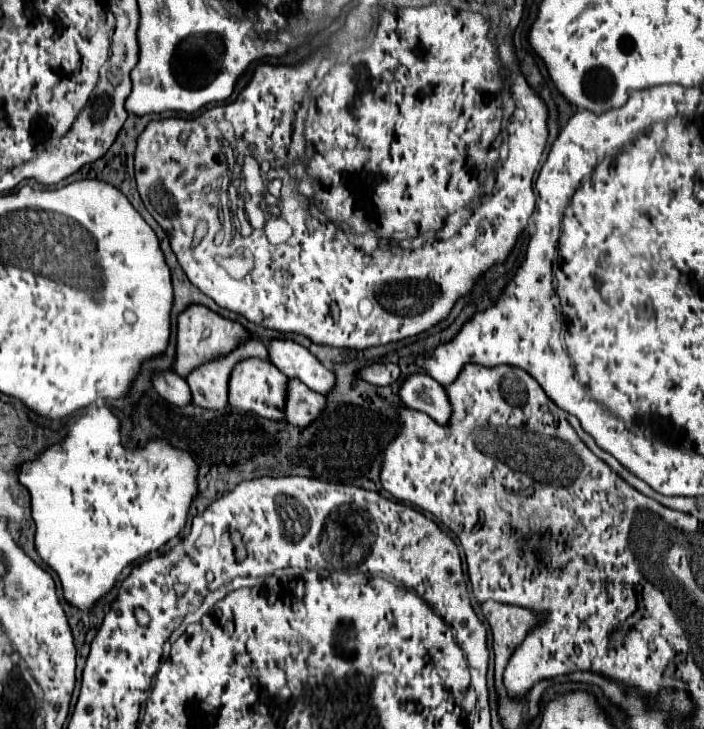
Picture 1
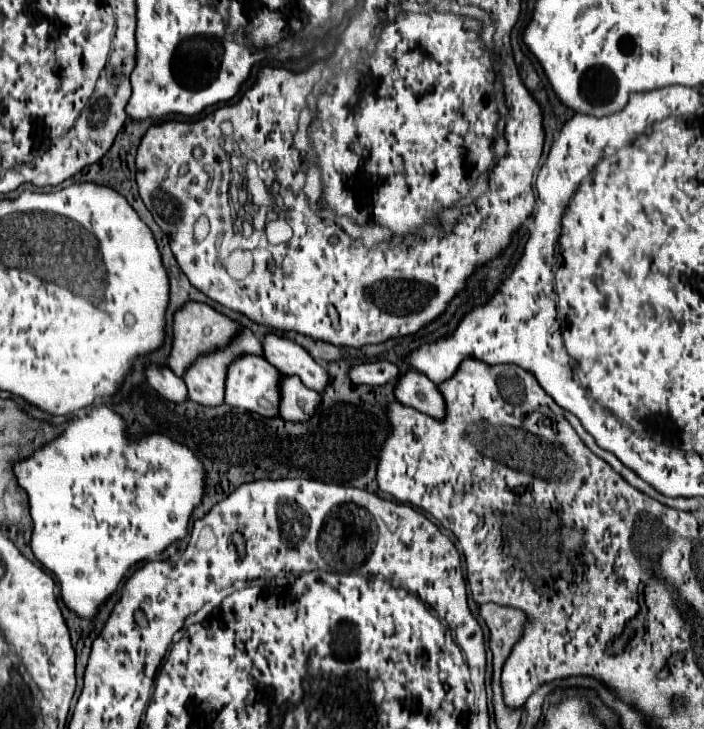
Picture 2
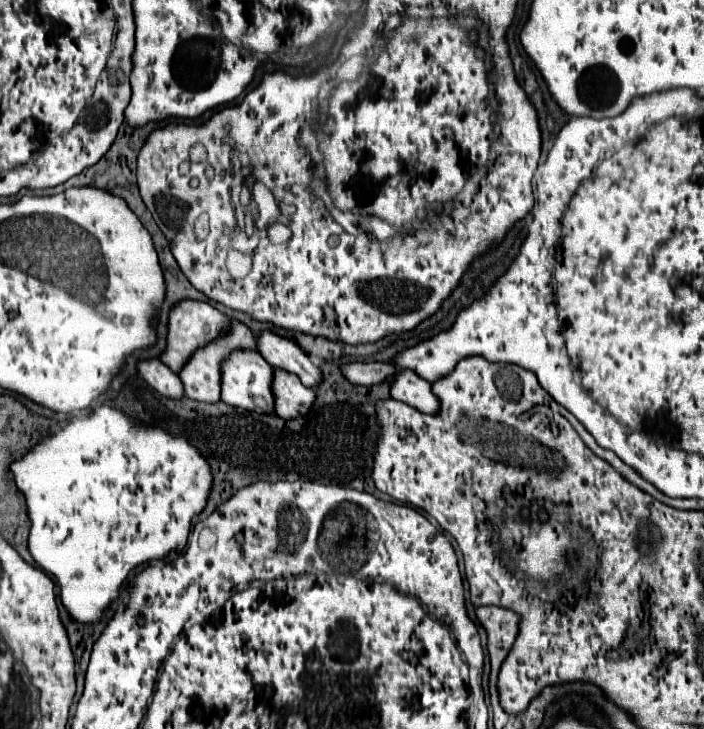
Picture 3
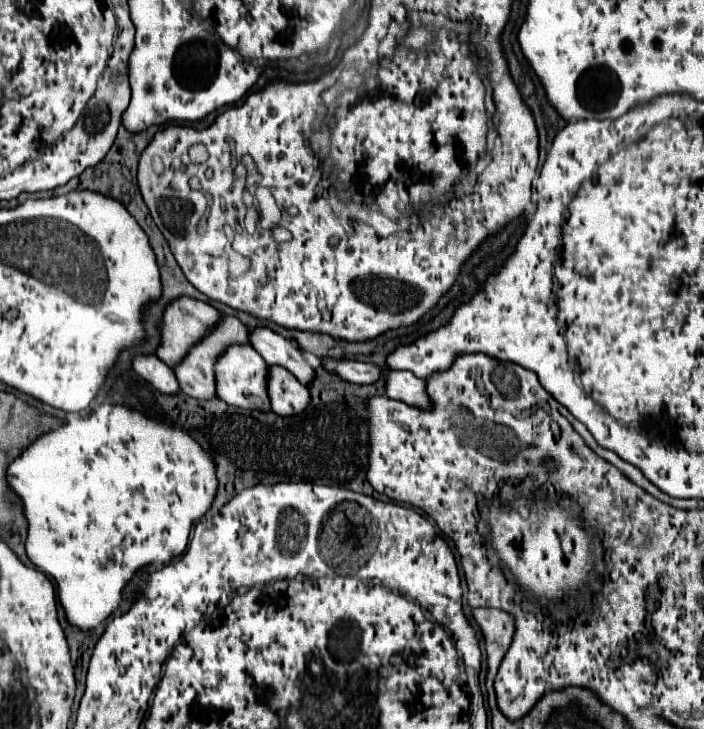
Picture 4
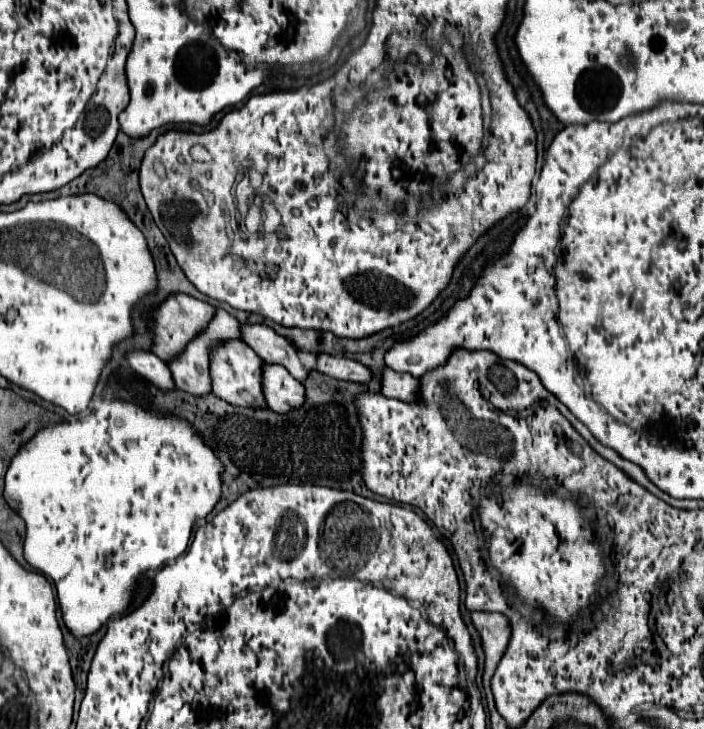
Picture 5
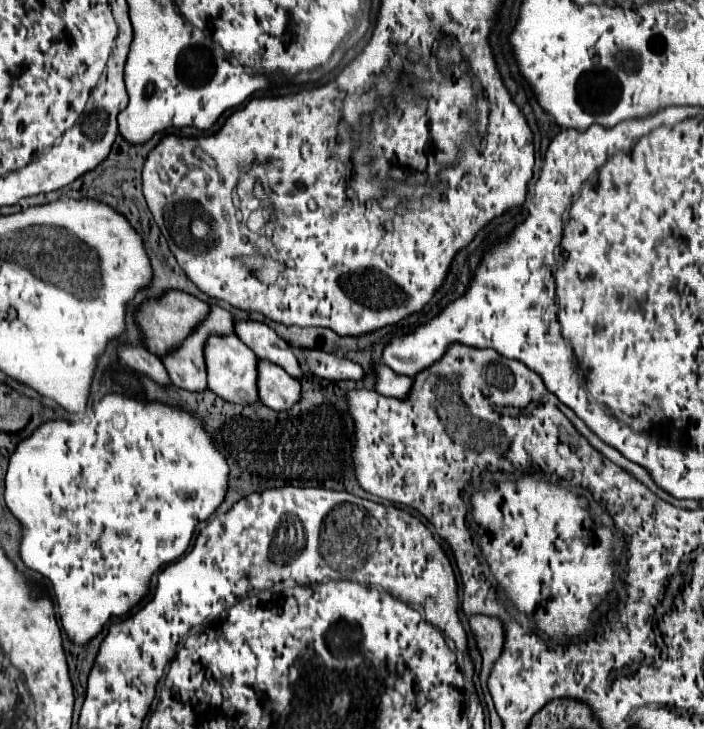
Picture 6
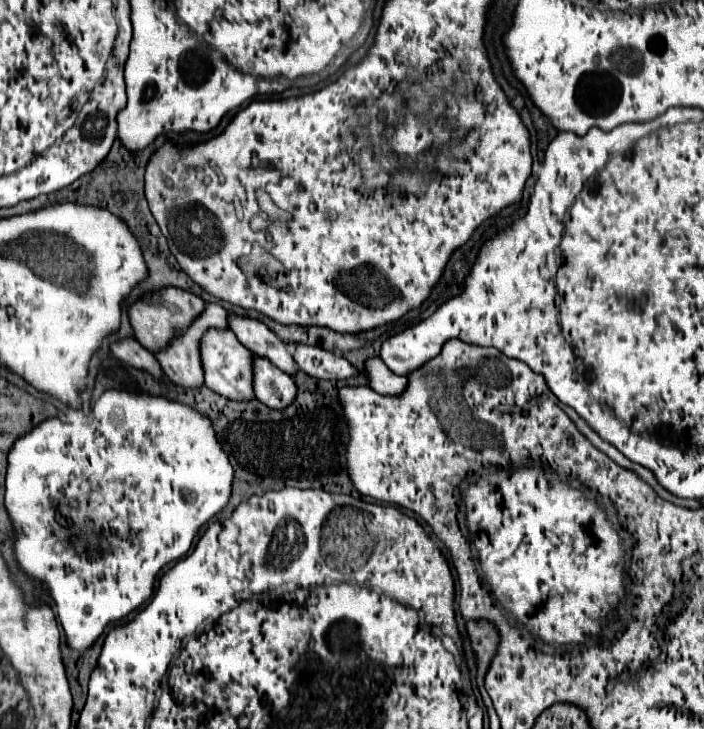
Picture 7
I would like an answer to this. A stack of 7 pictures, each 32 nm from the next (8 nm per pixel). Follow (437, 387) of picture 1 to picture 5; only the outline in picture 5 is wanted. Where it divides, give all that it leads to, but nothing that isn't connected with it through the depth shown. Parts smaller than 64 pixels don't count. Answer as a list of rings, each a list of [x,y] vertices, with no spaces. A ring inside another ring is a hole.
[[[382,368],[382,382],[380,382],[380,392],[388,398],[412,402],[416,398],[418,390],[418,380],[410,374],[400,374],[390,368]]]

